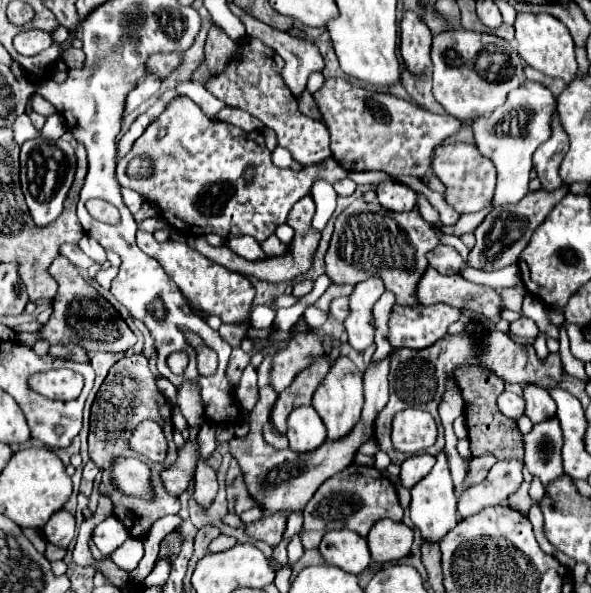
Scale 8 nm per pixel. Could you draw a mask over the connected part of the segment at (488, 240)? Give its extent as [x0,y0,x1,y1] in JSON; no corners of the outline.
[467,187,569,271]

